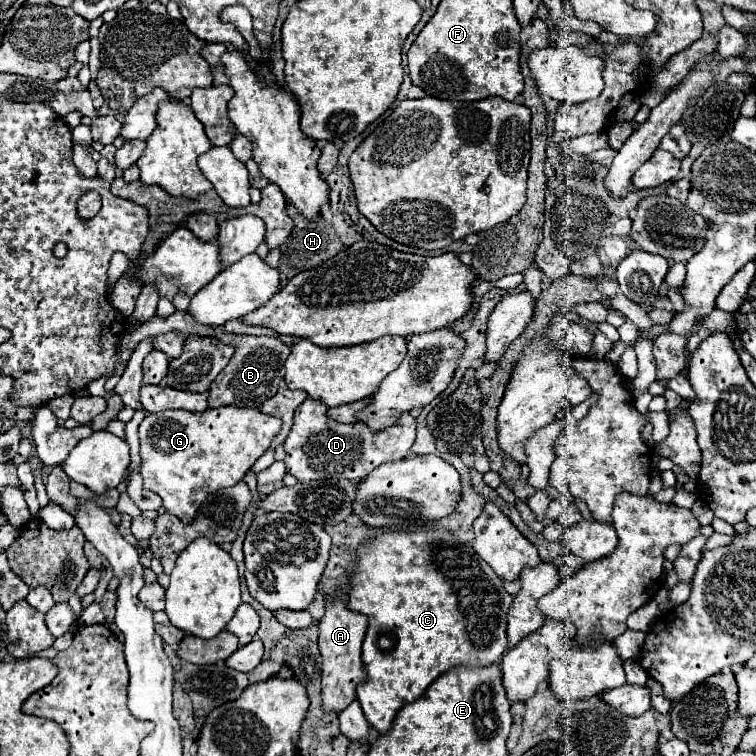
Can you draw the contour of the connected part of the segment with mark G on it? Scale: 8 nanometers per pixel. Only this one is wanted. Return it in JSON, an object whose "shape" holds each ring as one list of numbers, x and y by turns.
{"shape":[[210,408,206,412,186,412,186,410,164,410,148,414,138,432,140,432,140,456,142,456,142,478,144,488,152,490,162,498,166,512,180,518,184,524,194,522,198,508,204,504,204,498,220,488,238,484,252,464,268,450,272,438,280,432,280,418,262,414,258,408]]}

